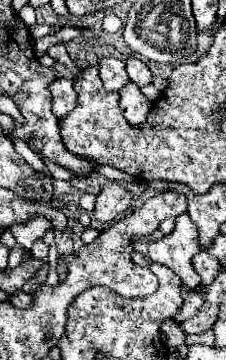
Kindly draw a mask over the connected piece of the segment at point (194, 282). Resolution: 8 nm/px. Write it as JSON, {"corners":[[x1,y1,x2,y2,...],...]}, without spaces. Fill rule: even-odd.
{"corners":[[187,214,177,216,173,234,149,244,149,260,171,268,185,286,199,286,201,278,193,270,191,258,199,252,197,226]]}

